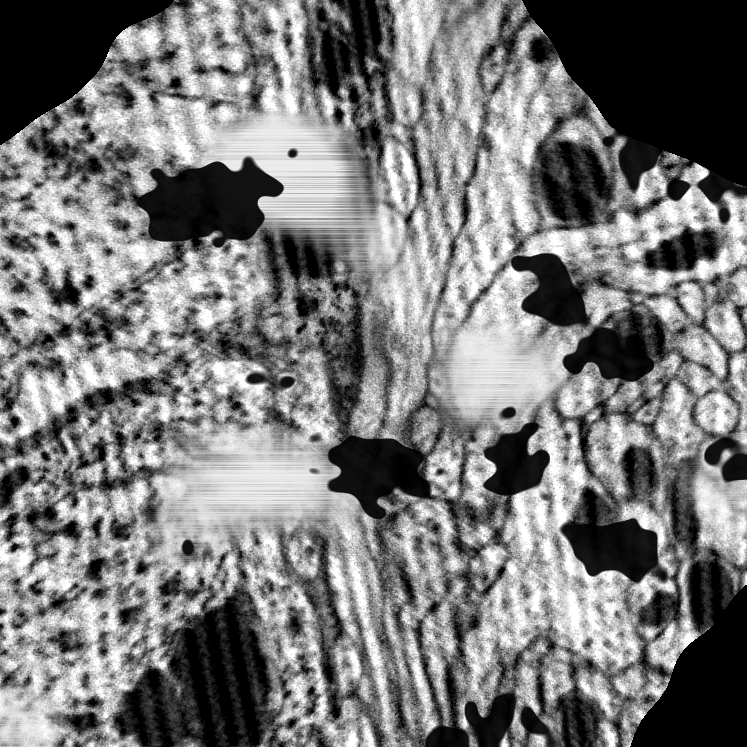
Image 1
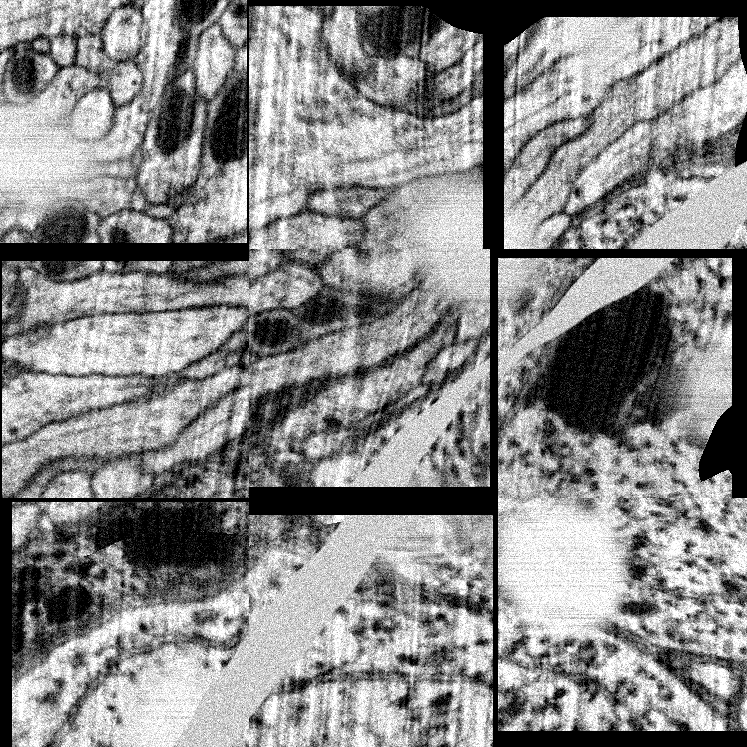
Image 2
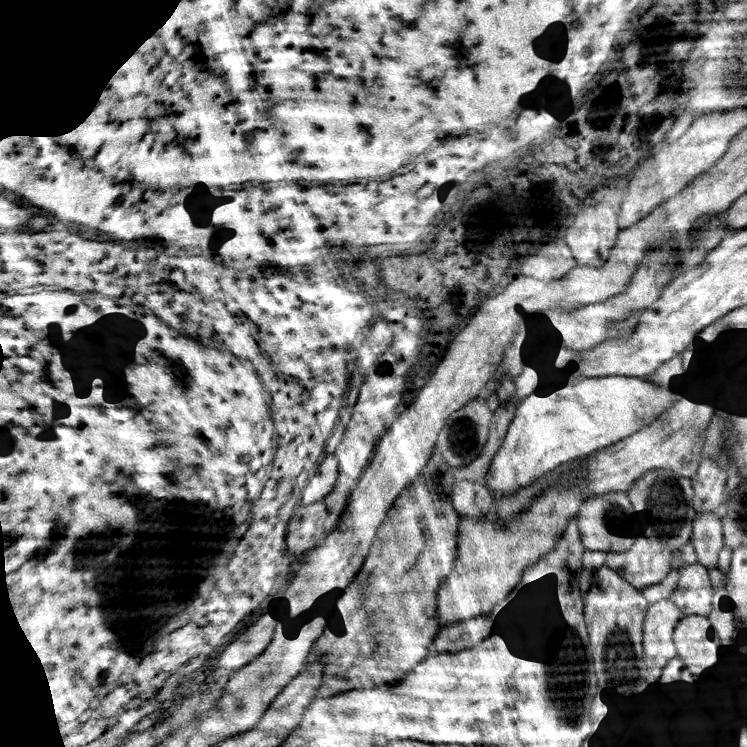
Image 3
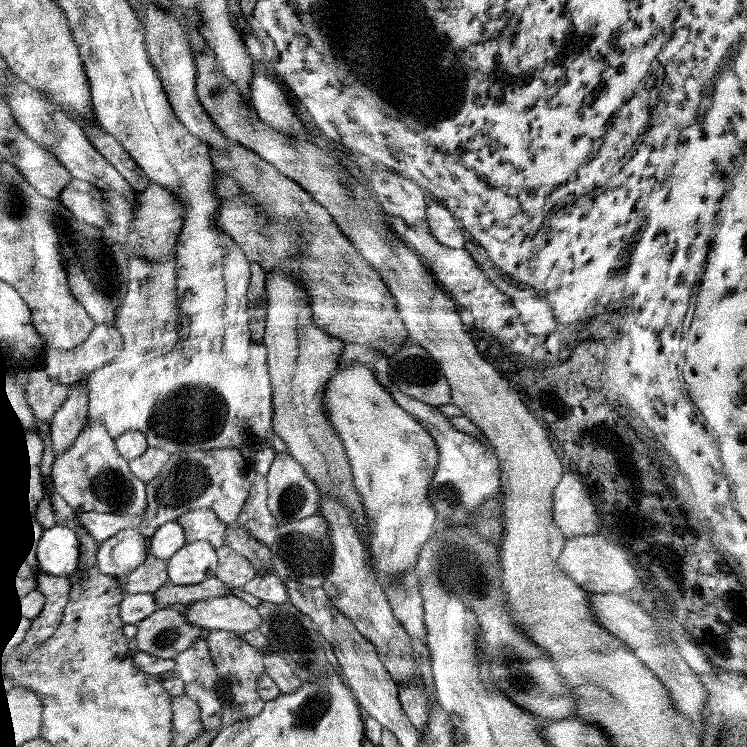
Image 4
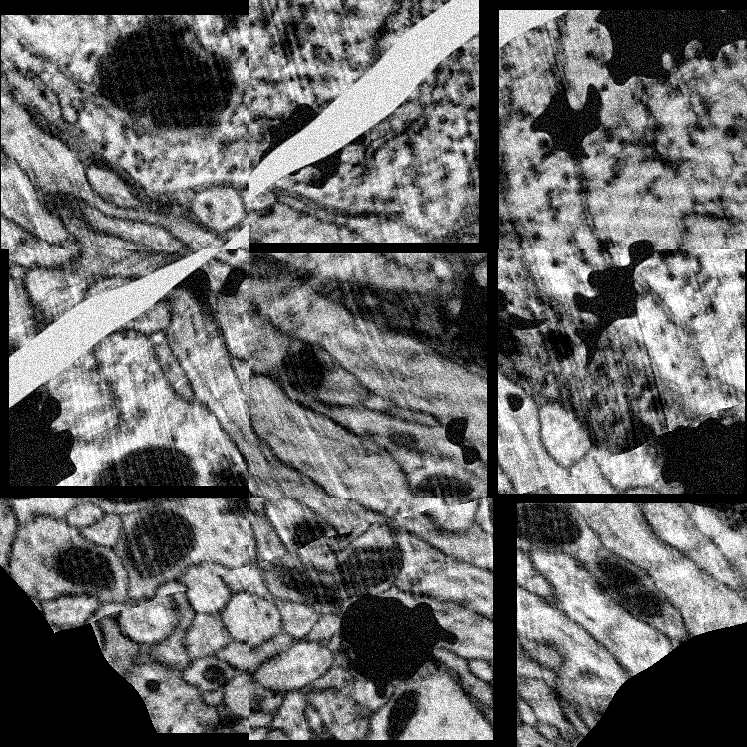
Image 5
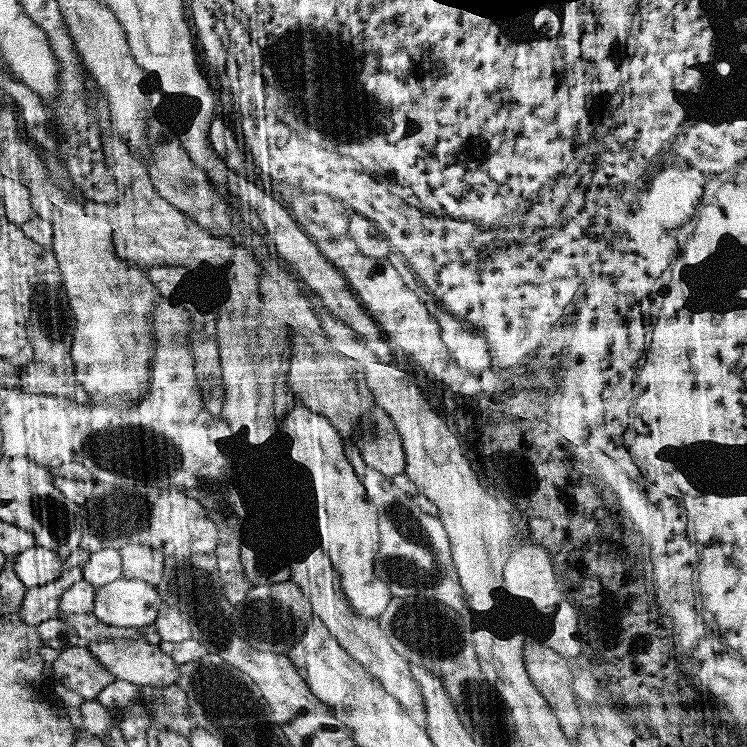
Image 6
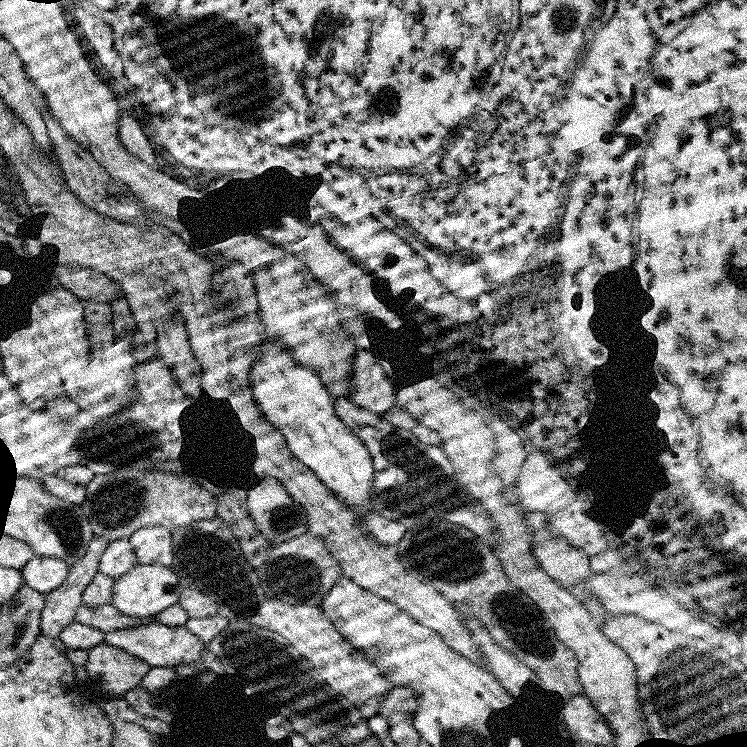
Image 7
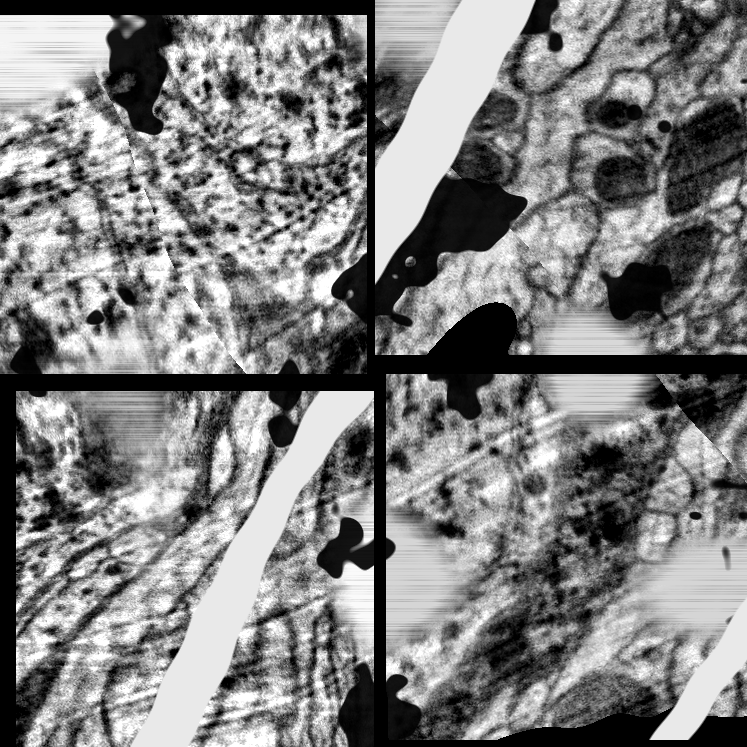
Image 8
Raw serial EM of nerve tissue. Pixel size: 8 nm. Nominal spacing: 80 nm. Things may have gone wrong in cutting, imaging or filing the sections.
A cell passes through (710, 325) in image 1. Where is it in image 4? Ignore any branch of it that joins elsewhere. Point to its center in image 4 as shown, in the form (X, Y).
(230, 613)

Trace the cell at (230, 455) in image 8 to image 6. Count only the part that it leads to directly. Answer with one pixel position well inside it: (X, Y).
(223, 140)

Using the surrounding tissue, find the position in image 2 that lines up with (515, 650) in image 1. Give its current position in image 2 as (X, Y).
(392, 125)

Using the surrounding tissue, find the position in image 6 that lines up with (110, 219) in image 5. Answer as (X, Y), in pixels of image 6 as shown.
(211, 177)

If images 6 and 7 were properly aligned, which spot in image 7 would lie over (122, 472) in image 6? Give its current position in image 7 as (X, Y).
(116, 463)

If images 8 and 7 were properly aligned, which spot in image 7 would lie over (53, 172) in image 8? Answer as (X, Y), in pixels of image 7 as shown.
(682, 106)

